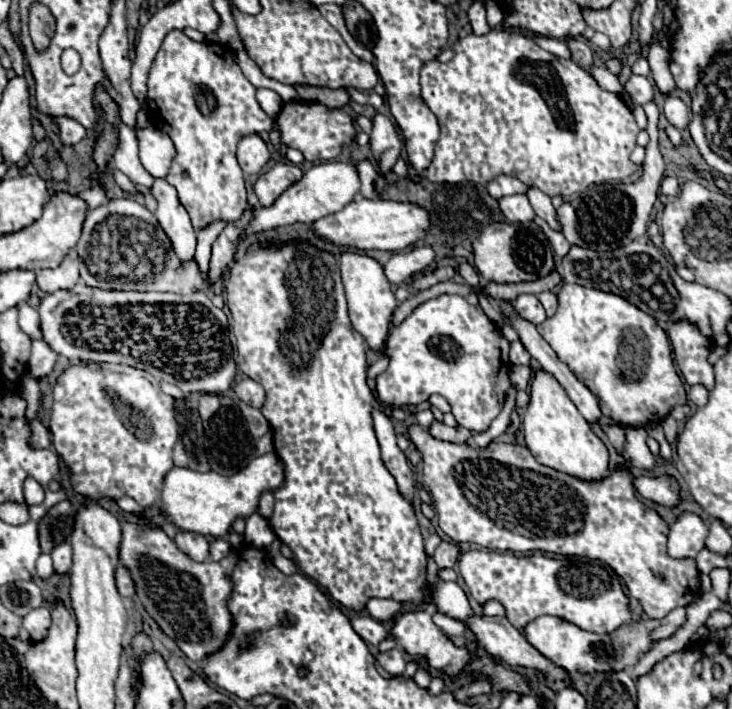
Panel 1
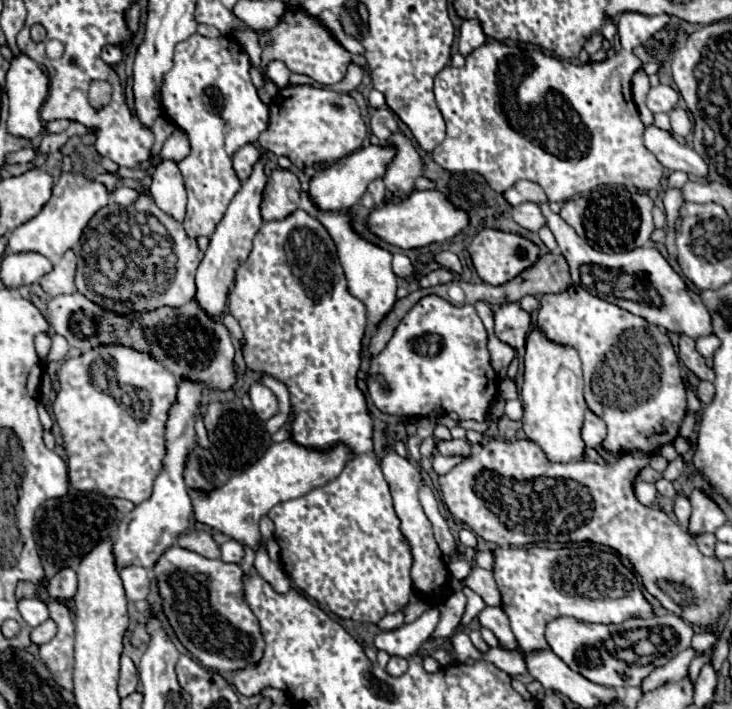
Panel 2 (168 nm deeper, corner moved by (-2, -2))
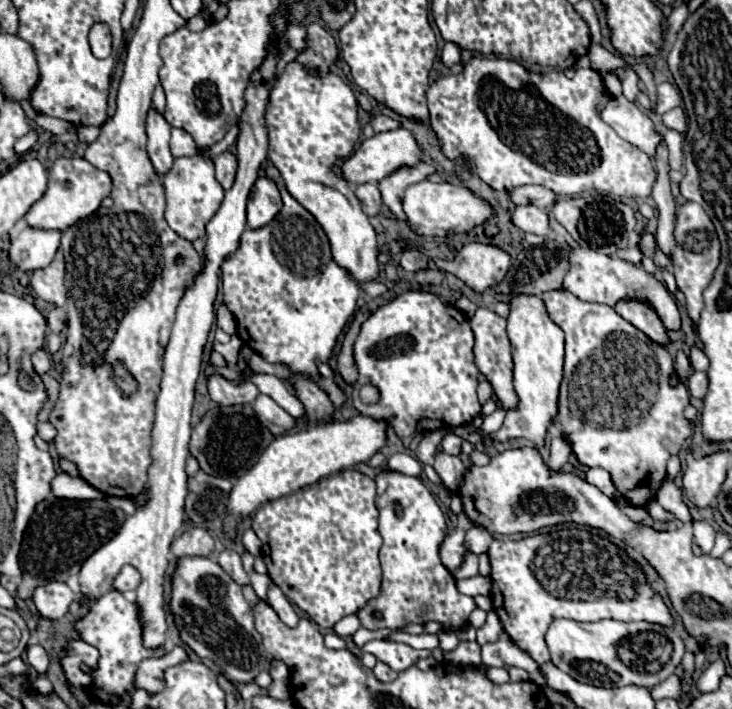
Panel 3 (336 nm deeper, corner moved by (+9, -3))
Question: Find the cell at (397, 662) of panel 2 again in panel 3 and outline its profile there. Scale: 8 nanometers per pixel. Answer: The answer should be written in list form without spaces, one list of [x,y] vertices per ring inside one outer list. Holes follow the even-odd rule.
[[[380,661],[374,665],[374,669],[372,669],[372,671],[374,671],[374,675],[376,675],[376,679],[378,679],[378,681],[394,681],[394,679],[396,679],[396,675],[398,675],[398,673],[396,673],[396,671],[392,671],[386,663],[380,663]]]

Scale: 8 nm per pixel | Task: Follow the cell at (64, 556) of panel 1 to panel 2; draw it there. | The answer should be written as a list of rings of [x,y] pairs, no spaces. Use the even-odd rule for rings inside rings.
[[[61,568],[51,580],[49,580],[49,594],[57,600],[71,600],[77,592],[77,576],[73,568]]]

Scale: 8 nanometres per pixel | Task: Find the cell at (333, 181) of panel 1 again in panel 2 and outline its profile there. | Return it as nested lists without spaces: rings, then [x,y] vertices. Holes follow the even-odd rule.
[[[365,146],[361,150],[355,150],[353,154],[337,160],[333,166],[319,170],[311,176],[309,180],[309,188],[307,188],[307,196],[313,202],[315,208],[325,210],[325,212],[339,212],[339,210],[349,210],[351,206],[355,206],[361,196],[367,190],[367,184],[375,178],[381,178],[385,172],[385,166],[391,162],[395,154],[395,148],[391,146]]]

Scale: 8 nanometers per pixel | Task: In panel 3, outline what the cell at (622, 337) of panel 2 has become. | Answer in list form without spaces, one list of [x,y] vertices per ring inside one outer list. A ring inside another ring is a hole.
[[[566,289],[544,293],[542,301],[546,303],[552,321],[566,333],[564,379],[560,383],[558,413],[552,425],[570,443],[572,453],[582,465],[606,469],[620,497],[634,507],[646,507],[668,475],[668,459],[678,455],[692,435],[692,423],[684,417],[690,393],[686,389],[670,387],[674,359],[662,345],[656,345],[634,325],[628,325],[628,321],[608,305],[580,301]]]

